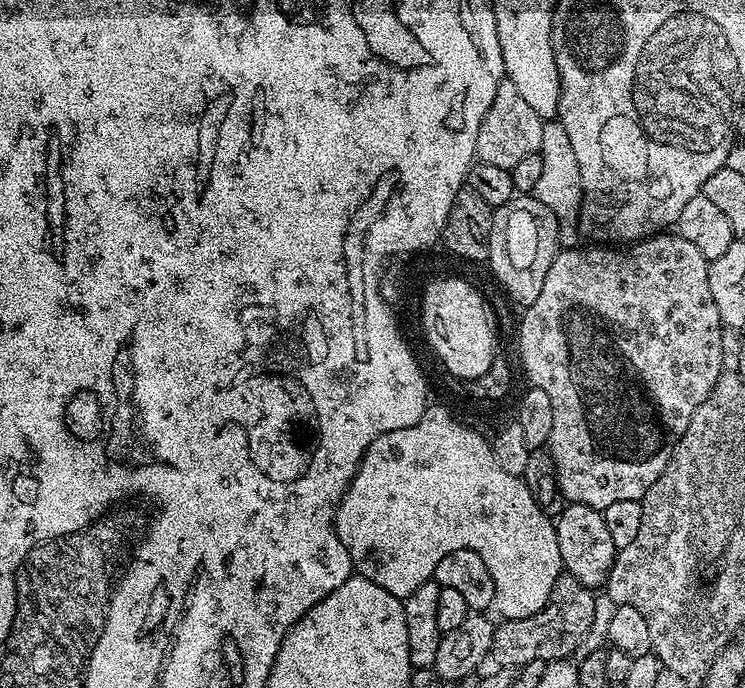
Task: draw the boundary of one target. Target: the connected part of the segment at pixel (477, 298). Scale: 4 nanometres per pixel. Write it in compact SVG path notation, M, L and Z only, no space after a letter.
M441 275L425 286L420 296L420 324L422 332L431 336L432 343L439 349L440 355L447 361L453 372L464 376L474 376L484 372L491 360L492 343L498 340L496 320L484 301L476 284L469 287L459 282L459 275L446 277Z

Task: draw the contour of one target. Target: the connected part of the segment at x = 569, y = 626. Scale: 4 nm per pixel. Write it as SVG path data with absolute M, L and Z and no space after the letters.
M561 574L554 582L550 598L538 614L530 614L530 618L518 618L517 620L501 619L495 625L496 633L492 639L491 659L501 668L511 668L518 670L535 660L551 662L554 660L563 660L571 657L572 651L583 642L588 636L588 631L592 628L592 623L596 620L596 600L593 589L582 586L573 576Z

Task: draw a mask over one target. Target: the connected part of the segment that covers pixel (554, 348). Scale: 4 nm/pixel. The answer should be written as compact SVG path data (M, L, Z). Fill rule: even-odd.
M665 230L655 236L647 236L645 240L637 240L627 246L577 246L566 248L556 253L554 262L550 262L550 270L546 274L546 282L542 282L542 291L538 298L523 309L524 317L520 320L520 340L518 347L524 352L524 360L531 372L531 381L539 389L545 389L550 398L550 406L554 406L554 430L550 430L550 438L546 445L556 463L556 477L560 493L570 504L581 504L591 508L603 509L614 502L644 499L644 496L658 482L662 470L666 470L666 462L670 462L674 446L690 426L690 418L702 402L714 390L724 364L724 335L726 329L720 321L718 306L710 295L709 261L691 242L686 242L672 230Z

